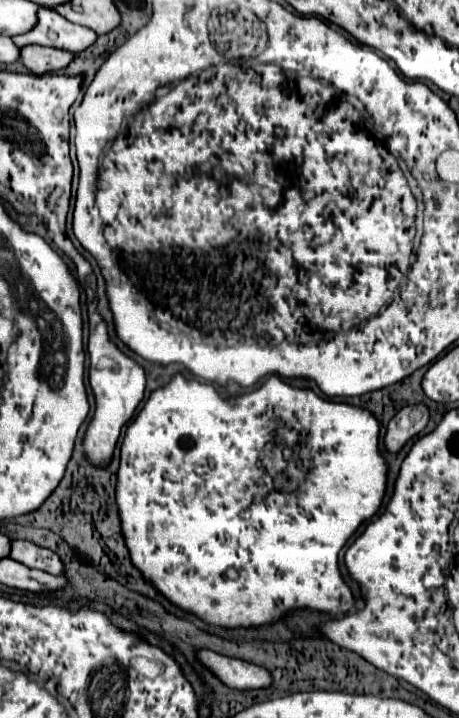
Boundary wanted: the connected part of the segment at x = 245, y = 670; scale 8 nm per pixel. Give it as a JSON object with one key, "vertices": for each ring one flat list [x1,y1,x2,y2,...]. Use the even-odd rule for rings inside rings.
{"vertices":[[202,650,198,654,200,662,208,666,226,686,236,690,248,690,248,688,266,688,272,678,268,672,264,672,262,666,254,666,250,662,242,662,236,658,220,656,212,650]]}

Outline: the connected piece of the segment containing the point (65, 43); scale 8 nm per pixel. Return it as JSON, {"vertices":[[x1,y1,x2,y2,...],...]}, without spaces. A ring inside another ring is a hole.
{"vertices":[[38,8,36,26,26,34,12,36,12,40,16,46,40,44,40,46,62,48,68,52,80,52,96,40,96,34,90,28,68,22,66,18,48,8]]}

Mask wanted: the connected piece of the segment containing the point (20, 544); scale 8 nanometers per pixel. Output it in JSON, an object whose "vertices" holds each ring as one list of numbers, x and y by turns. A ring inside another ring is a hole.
{"vertices":[[12,540,10,542,10,558,22,562,28,568,38,568,50,574,62,574,60,558,42,546,36,546,28,540]]}

